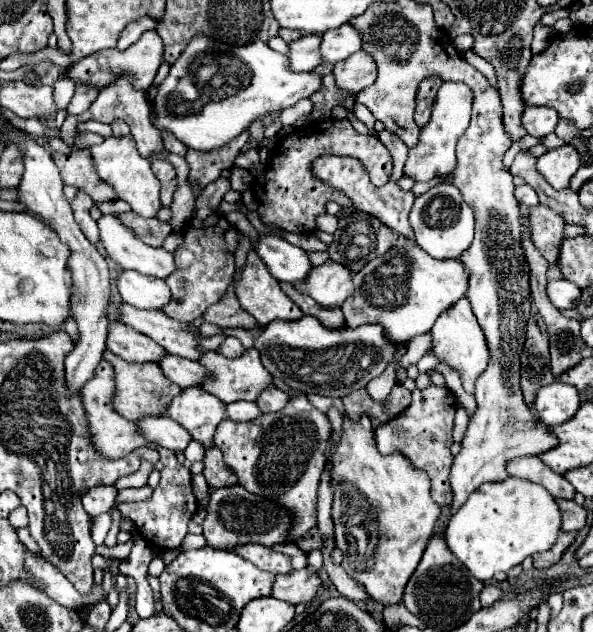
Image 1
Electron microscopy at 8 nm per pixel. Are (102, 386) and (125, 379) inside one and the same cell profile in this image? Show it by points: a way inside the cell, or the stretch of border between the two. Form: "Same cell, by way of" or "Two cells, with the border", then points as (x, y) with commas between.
Two cells, with the border (103, 359), (112, 365), (113, 375), (115, 376), (115, 389), (111, 401), (113, 411), (116, 411), (117, 415), (123, 416), (126, 420), (135, 423)

